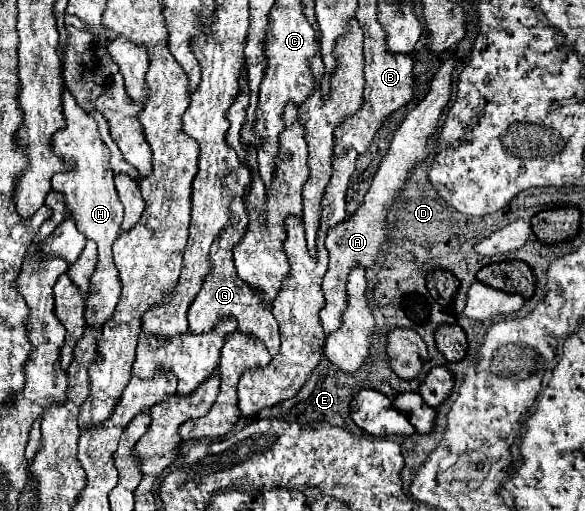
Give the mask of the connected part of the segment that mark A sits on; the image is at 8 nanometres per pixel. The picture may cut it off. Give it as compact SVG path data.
M449 58L437 70L437 74L435 74L435 78L431 82L429 94L407 114L403 124L397 128L397 132L395 132L395 136L391 140L391 148L385 154L385 158L381 160L379 170L377 170L377 174L373 178L371 190L367 192L365 202L361 204L361 208L351 218L347 218L343 224L337 224L327 232L325 248L329 252L329 270L323 276L323 284L321 284L321 290L325 294L325 308L319 314L325 334L335 332L341 326L341 314L343 314L345 306L347 306L345 286L347 286L349 270L353 266L357 266L357 264L365 266L365 268L375 264L377 254L381 250L381 242L387 240L387 222L385 222L387 206L389 206L391 200L395 200L399 196L411 168L417 162L427 158L427 138L433 134L433 130L437 126L437 118L443 112L443 108L447 106L449 96L451 96L451 72L453 72L453 68L455 68L455 60Z

